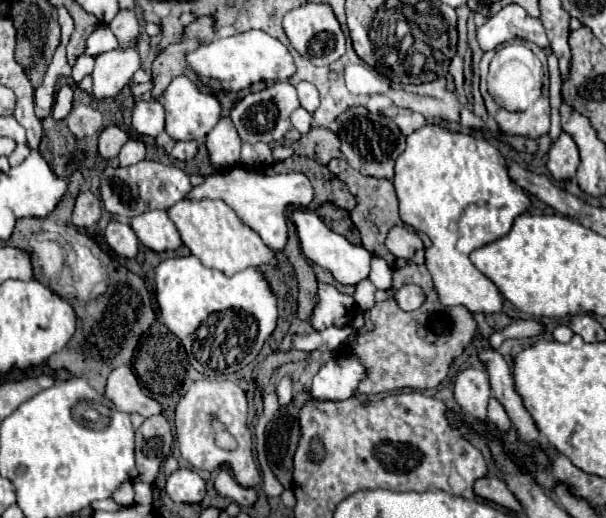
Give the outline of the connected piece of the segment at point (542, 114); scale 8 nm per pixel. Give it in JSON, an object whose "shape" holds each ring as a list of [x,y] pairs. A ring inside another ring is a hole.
{"shape":[[[482,74],[480,90],[486,102],[488,114],[498,122],[500,130],[506,134],[518,134],[518,136],[528,136],[528,138],[540,138],[550,130],[550,100],[541,95],[533,103],[532,108],[524,112],[510,112],[500,106],[496,106],[494,98],[488,94],[486,88],[486,74]]]}

